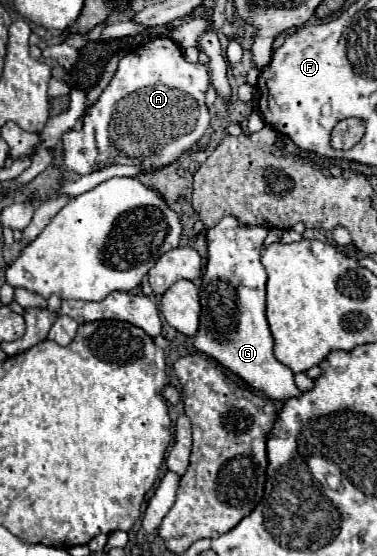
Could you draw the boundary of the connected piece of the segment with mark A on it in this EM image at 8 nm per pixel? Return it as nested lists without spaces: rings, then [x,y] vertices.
[[[155,38],[141,48],[129,52],[121,58],[119,68],[111,84],[103,90],[99,100],[83,116],[83,126],[79,132],[71,130],[63,136],[63,164],[69,172],[91,174],[111,164],[143,164],[165,166],[175,162],[183,152],[187,152],[207,130],[209,112],[205,106],[205,92],[209,88],[209,76],[203,64],[193,64],[183,58],[181,48],[169,38]]]

